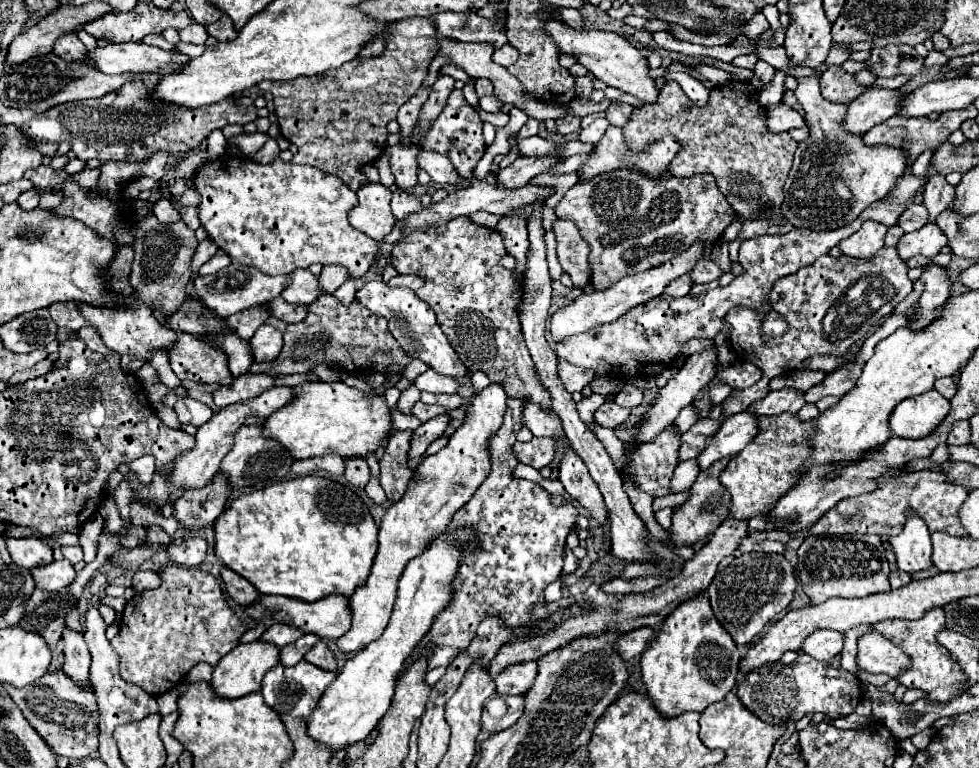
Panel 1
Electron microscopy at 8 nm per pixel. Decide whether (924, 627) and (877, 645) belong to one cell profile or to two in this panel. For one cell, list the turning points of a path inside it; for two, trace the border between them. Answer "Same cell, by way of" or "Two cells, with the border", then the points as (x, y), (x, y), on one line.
Two cells, with the border (873, 630), (885, 635), (891, 642), (898, 645), (905, 654), (909, 655), (911, 659), (909, 669), (904, 669), (898, 677)

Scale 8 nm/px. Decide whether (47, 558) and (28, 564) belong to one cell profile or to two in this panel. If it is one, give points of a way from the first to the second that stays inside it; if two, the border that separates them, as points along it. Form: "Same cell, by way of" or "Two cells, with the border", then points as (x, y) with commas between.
Same cell, by way of (39, 553)

